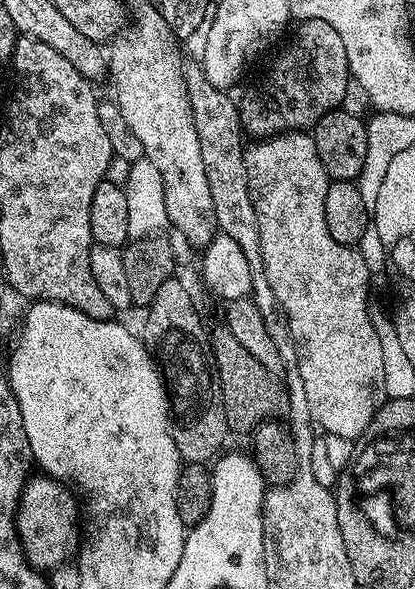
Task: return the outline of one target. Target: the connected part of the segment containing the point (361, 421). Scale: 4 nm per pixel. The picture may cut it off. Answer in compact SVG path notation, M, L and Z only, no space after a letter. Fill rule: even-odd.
M287 131L259 140L245 150L245 159L250 197L259 224L263 271L291 328L310 416L321 432L323 429L323 434L357 439L388 399L383 348L370 318L370 269L357 248L336 243L328 235L324 195L328 195L331 179L324 171L324 163L320 163L316 143L309 132Z

